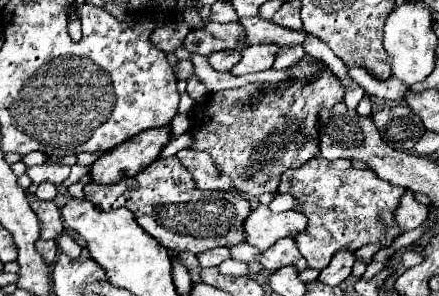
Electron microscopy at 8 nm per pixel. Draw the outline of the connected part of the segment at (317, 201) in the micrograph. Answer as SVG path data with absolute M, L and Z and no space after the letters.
M313 157L299 169L289 169L281 175L279 193L291 193L301 203L295 207L309 219L307 229L295 235L299 253L307 259L311 269L325 269L339 249L359 249L369 243L381 243L383 247L401 235L391 215L399 205L399 197L407 189L395 187L389 181L377 177L371 169L353 169L349 161L327 161Z

